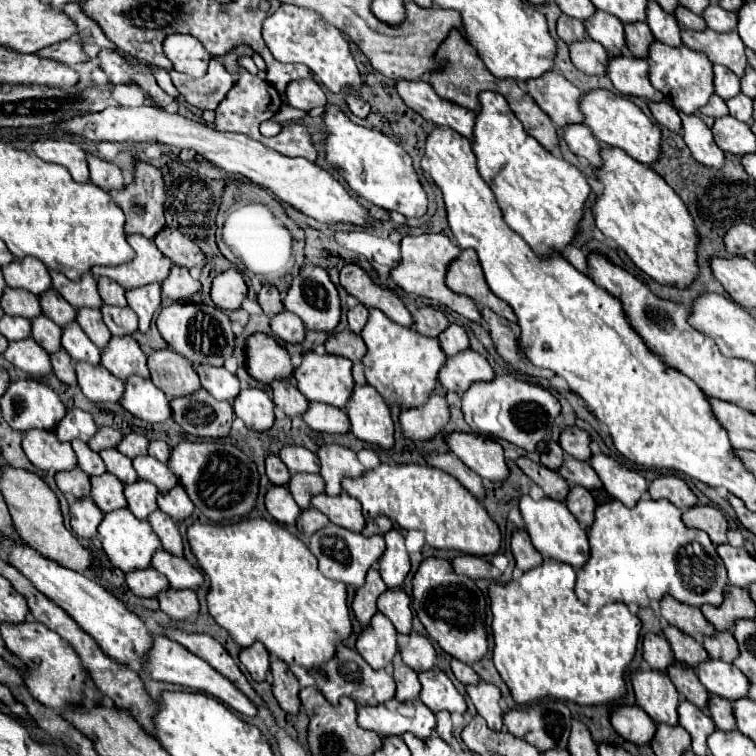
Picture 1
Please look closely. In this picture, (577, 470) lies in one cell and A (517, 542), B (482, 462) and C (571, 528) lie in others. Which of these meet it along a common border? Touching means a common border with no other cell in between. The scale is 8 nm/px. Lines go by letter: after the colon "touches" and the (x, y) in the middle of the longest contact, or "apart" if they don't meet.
A: apart
B: apart
C: apart

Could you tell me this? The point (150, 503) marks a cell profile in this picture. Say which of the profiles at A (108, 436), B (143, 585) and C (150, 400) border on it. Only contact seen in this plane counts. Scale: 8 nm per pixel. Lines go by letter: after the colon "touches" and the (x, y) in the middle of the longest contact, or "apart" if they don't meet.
A: apart
B: apart
C: apart

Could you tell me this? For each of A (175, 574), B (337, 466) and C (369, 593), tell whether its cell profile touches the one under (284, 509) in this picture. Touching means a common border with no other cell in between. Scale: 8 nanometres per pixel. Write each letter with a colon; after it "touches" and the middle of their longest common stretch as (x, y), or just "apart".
A: apart
B: apart
C: apart

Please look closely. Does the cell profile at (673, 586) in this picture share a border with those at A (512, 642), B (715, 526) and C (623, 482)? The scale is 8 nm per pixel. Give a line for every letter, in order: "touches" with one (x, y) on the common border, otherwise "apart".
A: touches (589, 605)
B: touches (697, 529)
C: touches (627, 505)

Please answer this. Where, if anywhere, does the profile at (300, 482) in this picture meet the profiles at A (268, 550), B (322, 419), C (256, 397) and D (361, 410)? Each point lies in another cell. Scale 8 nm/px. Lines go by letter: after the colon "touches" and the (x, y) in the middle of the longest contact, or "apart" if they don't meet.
A: apart
B: apart
C: apart
D: apart

